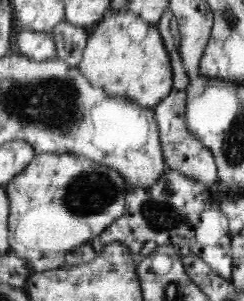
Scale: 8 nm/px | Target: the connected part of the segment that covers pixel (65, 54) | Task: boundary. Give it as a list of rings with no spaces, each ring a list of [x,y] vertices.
[[[67,20],[59,22],[52,32],[57,58],[71,67],[78,67],[83,58],[89,34],[90,29],[75,26]]]

